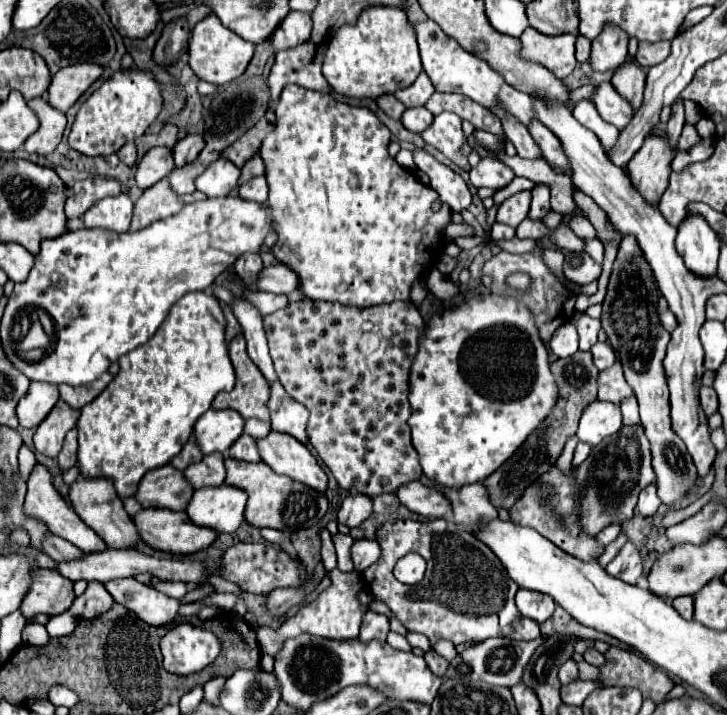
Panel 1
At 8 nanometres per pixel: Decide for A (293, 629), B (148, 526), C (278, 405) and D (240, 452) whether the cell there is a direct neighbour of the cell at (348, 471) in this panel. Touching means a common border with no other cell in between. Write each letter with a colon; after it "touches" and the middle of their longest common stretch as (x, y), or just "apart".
A: apart
B: apart
C: touches (300, 403)
D: apart

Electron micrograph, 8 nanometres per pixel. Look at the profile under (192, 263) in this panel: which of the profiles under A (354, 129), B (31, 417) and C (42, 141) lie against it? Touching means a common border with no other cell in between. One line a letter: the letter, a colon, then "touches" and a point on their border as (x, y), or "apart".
A: touches (271, 214)
B: touches (44, 381)
C: apart

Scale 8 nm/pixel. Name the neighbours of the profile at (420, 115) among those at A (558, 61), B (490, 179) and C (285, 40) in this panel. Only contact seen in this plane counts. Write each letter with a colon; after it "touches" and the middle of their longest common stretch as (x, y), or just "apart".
A: apart
B: apart
C: apart

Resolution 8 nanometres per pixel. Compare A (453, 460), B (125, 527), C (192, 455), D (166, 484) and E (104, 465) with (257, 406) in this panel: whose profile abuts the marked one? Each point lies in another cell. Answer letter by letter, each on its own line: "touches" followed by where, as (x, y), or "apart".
A: apart
B: apart
C: apart
D: apart
E: touches (235, 377)

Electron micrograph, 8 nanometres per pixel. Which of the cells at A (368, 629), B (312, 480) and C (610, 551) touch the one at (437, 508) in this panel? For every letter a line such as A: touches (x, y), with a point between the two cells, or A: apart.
A: apart
B: apart
C: apart

